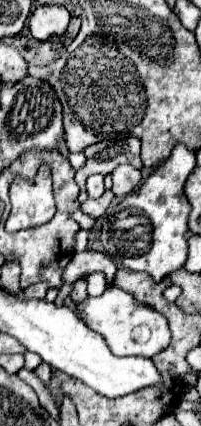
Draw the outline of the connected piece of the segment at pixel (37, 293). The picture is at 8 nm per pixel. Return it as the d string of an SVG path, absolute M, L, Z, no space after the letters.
M35 283L27 289L23 289L25 299L43 299L45 293L47 293L47 283Z

